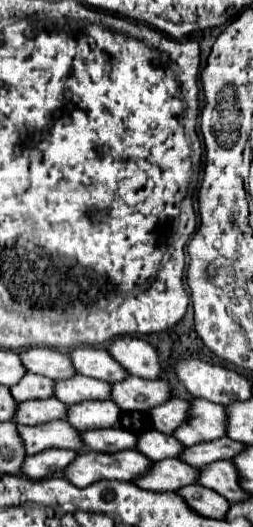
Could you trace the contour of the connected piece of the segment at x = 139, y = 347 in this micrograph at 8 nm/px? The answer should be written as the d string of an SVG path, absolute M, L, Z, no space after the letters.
M133 336L117 338L109 346L109 354L115 360L119 360L119 364L133 376L155 380L163 372L161 358L159 358L157 350L141 338L133 338Z

